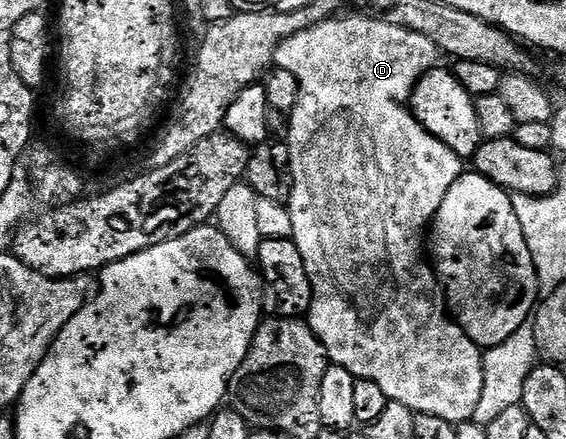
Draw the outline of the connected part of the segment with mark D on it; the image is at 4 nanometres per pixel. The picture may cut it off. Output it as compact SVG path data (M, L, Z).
M340 16L338 19L314 25L285 39L275 52L274 64L280 69L289 71L289 75L293 75L299 84L299 101L295 104L295 113L299 115L303 112L311 113L311 121L292 120L288 124L285 138L291 156L289 208L293 219L293 231L290 240L295 242L297 251L301 251L301 259L309 275L311 284L309 324L315 332L315 338L325 347L330 364L345 367L345 371L352 373L358 380L377 383L377 387L385 391L388 401L405 403L405 407L412 409L415 414L437 415L437 419L445 419L452 423L470 421L473 411L477 411L477 402L481 399L483 353L480 346L473 344L469 335L465 335L463 328L445 312L440 297L441 282L436 277L434 268L425 264L425 234L434 221L449 187L453 187L453 183L457 183L457 179L463 176L465 166L456 153L445 147L445 143L441 143L433 135L429 135L429 131L420 127L409 108L415 85L430 69L436 68L438 61L435 60L440 60L441 54L433 42L425 39L425 35L417 35L417 31L408 31L405 27L393 27L389 23L374 21L372 17L354 16Z

